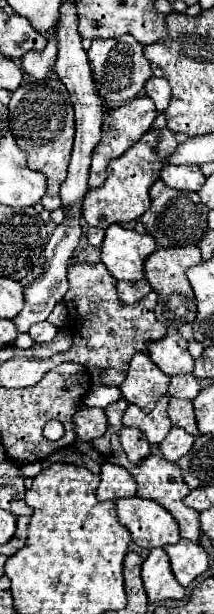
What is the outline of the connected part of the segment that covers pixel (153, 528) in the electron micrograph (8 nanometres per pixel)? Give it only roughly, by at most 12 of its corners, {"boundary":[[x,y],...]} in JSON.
{"boundary":[[115,502],[119,522],[141,548],[179,542],[179,528],[161,504]]}

